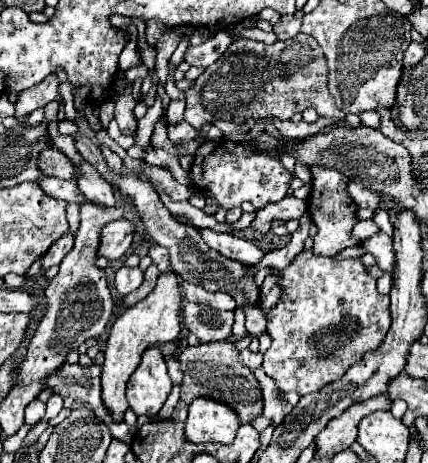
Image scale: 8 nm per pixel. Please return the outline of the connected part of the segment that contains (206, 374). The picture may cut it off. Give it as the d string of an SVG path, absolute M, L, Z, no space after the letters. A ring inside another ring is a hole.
M216 341L216 343L200 343L198 347L186 347L180 355L182 363L182 395L180 399L190 405L196 397L216 399L230 405L238 417L240 425L248 425L262 413L262 389L254 377L254 373L244 367L238 359L238 351L230 341Z

